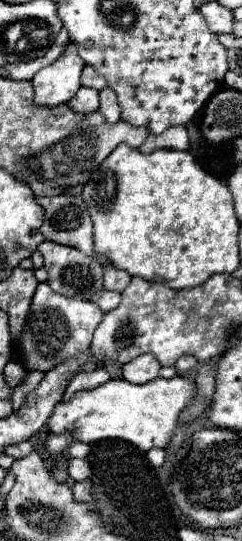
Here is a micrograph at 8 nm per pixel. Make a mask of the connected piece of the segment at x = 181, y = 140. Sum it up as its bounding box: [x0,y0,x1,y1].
[140,125,188,153]

